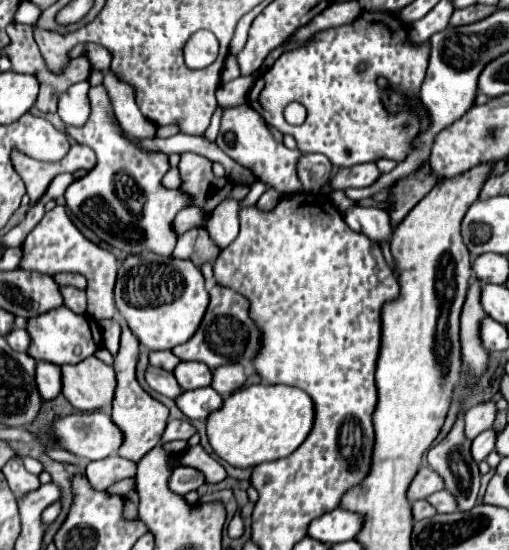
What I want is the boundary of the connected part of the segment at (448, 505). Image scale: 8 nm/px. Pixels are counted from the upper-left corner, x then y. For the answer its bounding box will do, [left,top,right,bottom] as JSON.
[426,490,456,514]

